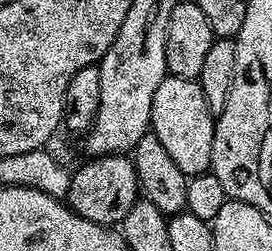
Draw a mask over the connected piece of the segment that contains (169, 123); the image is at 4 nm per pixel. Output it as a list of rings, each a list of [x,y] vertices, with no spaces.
[[[168,75],[153,95],[150,132],[161,139],[173,163],[177,163],[187,177],[210,170],[216,120],[216,114],[209,111],[209,103],[205,103],[205,91],[201,91],[196,78]]]

